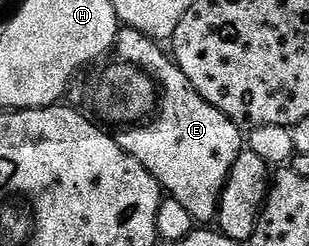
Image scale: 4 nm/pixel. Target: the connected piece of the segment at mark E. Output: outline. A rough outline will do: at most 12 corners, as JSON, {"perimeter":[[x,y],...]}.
{"perimeter":[[152,37],[114,52],[151,74],[153,119],[119,146],[196,223],[214,222],[244,130]]}

